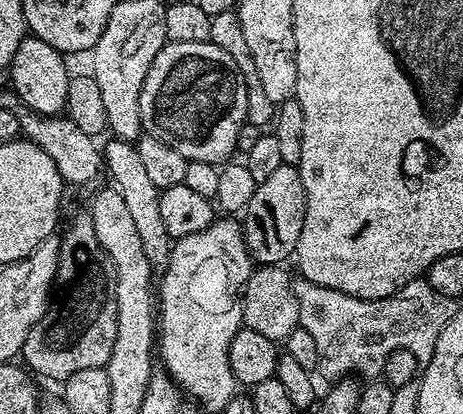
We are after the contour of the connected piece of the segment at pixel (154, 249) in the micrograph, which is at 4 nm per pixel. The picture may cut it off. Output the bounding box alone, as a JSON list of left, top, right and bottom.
[103,138,174,272]

